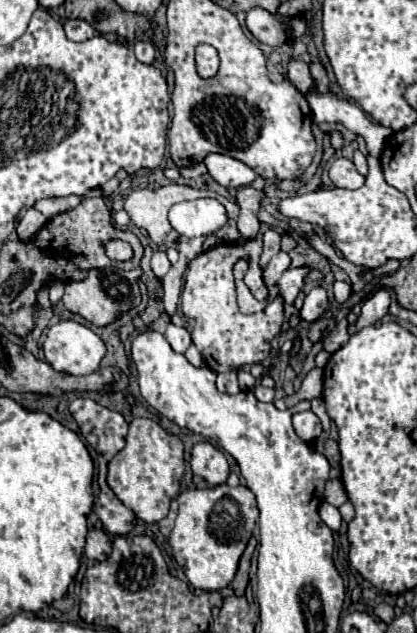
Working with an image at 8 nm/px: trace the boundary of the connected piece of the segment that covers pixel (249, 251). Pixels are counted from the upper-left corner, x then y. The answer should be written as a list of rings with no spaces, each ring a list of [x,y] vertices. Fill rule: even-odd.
[[[249,239],[243,245],[229,245],[221,243],[199,257],[191,261],[185,273],[185,285],[181,295],[181,311],[187,319],[195,319],[195,325],[191,329],[191,339],[199,353],[205,359],[205,365],[217,373],[233,371],[243,365],[261,363],[269,351],[271,351],[271,339],[281,331],[281,325],[285,321],[283,311],[283,299],[277,297],[273,303],[265,307],[261,313],[243,315],[237,307],[235,297],[235,283],[233,283],[233,263],[239,259],[249,261],[249,271],[245,275],[245,283],[255,299],[265,301],[267,299],[267,287],[261,281],[261,267],[259,267],[259,255],[261,255],[261,241]]]

